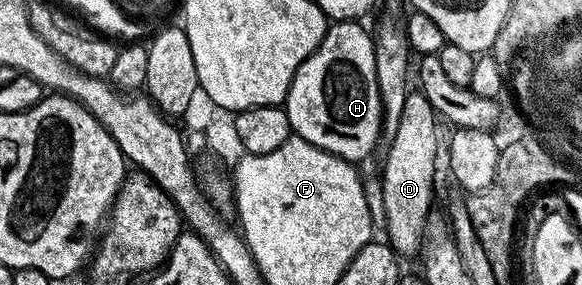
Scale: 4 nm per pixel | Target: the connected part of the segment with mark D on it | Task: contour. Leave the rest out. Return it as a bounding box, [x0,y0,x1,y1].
[382,89,440,256]

